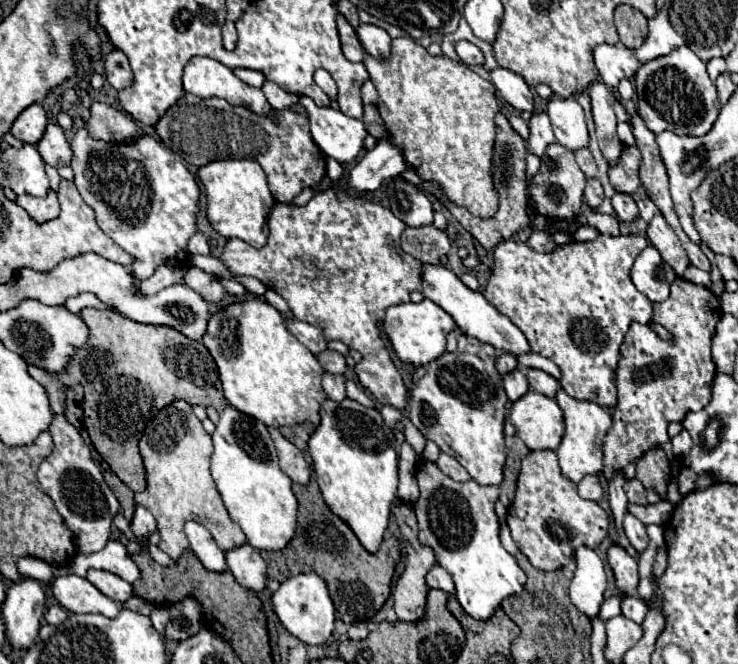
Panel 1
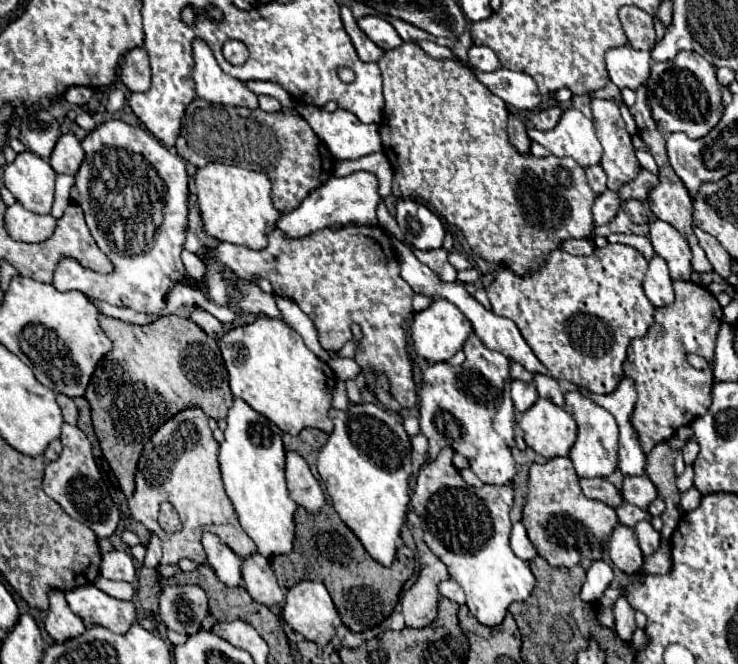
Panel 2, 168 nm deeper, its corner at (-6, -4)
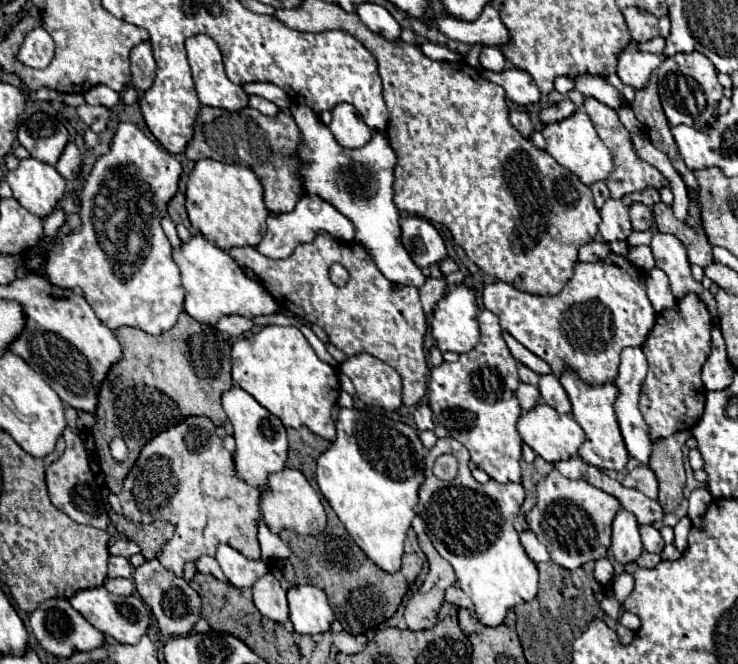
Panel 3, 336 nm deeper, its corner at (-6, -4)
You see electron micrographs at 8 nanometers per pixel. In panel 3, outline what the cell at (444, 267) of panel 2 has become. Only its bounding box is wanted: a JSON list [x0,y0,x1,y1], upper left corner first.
[419,275,447,315]

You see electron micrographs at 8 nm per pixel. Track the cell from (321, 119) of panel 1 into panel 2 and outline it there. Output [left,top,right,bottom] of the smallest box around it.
[297,105,381,159]

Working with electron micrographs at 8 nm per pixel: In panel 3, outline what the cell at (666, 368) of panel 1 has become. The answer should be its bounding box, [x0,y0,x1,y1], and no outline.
[639,293,711,443]

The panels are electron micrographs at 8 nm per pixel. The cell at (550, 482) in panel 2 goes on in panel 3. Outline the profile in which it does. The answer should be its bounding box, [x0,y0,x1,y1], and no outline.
[525,469,621,571]

